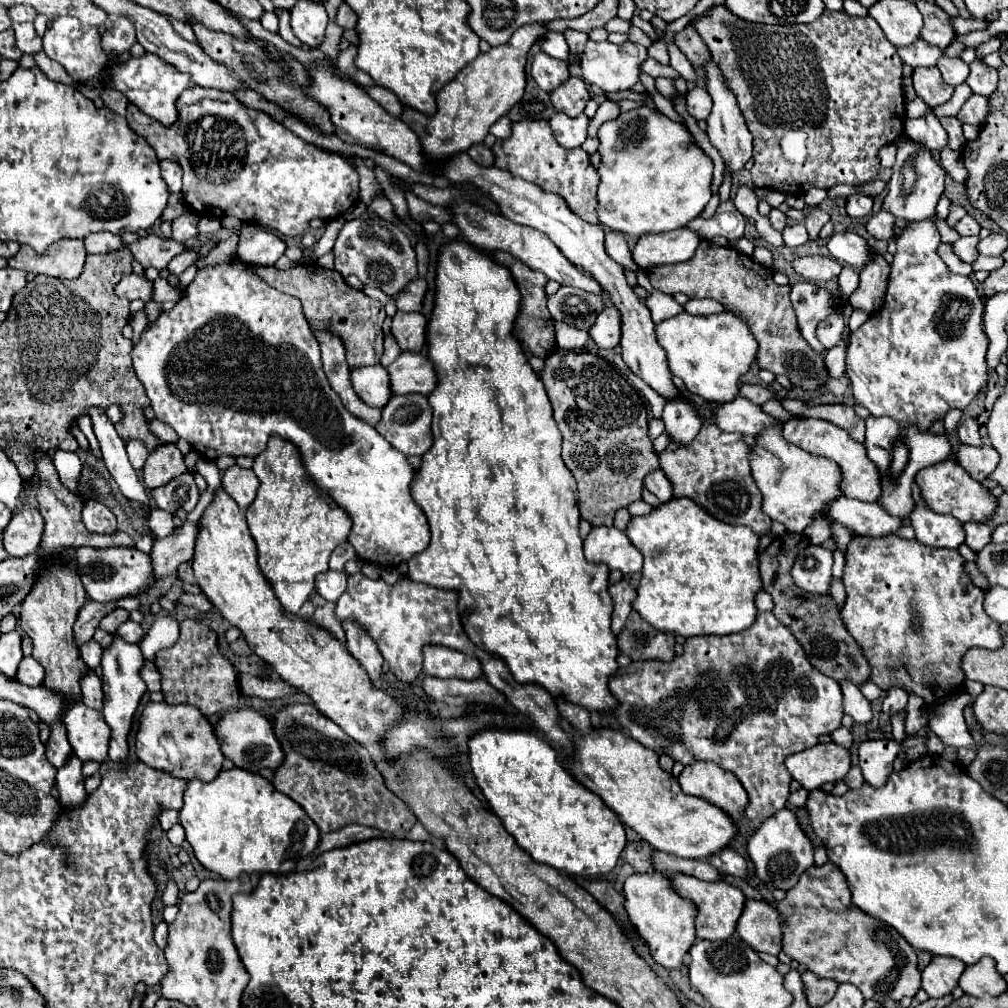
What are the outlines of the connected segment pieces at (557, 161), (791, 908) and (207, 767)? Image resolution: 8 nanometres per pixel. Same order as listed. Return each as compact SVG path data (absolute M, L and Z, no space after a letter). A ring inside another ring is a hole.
M521 120L513 124L513 134L507 140L493 144L495 164L513 176L539 184L545 192L557 192L569 208L585 222L599 224L597 216L597 170L589 164L589 156L581 150L565 150L553 138L547 120Z
M833 862L805 870L797 886L777 904L777 910L783 916L783 952L821 978L849 982L857 986L867 1000L879 1002L885 998L901 1000L903 996L915 996L921 988L915 948L889 924L863 914L851 904L845 874L833 866Z
M149 702L141 714L135 752L143 764L155 770L165 770L179 778L201 778L209 782L223 768L225 754L213 724L195 706L169 706Z

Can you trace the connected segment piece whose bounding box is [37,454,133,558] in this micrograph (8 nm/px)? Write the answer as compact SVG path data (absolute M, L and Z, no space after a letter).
M37 454L37 474L39 474L39 492L37 492L37 502L39 502L39 512L43 514L45 520L45 532L41 538L41 550L39 554L43 558L51 558L59 554L65 548L79 548L79 546L93 546L93 548L109 548L109 546L133 546L131 536L127 536L121 530L115 530L109 536L99 536L91 534L79 516L79 502L81 498L73 494L69 488L65 488L51 464L51 460L45 454Z

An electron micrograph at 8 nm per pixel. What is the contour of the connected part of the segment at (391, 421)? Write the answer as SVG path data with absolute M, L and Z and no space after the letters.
M409 394L409 396L391 396L391 400L383 406L381 422L375 426L377 432L399 452L405 456L421 456L433 444L431 438L431 406L427 396Z

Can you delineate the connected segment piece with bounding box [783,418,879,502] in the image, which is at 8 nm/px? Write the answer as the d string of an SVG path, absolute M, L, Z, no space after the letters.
M791 418L783 424L783 436L785 436L785 440L803 448L809 454L825 456L825 458L837 462L837 466L841 468L841 486L839 488L845 496L857 498L863 502L875 502L875 498L879 494L877 466L873 466L873 462L867 460L865 446L859 442L853 442L841 428L837 428L831 422L825 422L821 418Z

